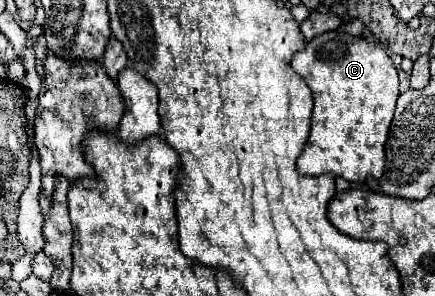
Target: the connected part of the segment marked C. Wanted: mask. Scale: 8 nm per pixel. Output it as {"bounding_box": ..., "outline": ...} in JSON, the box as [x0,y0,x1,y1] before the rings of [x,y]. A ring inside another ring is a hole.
{"bounding_box":[292,31,398,183],"outline":[[[330,31],[314,37],[306,47],[292,57],[292,69],[308,83],[314,97],[312,129],[298,157],[298,171],[302,175],[322,175],[332,173],[344,177],[350,183],[364,183],[368,177],[382,177],[384,173],[384,143],[388,139],[388,129],[394,117],[398,91],[398,69],[380,45],[368,43],[362,37],[352,37],[348,33]]]}

